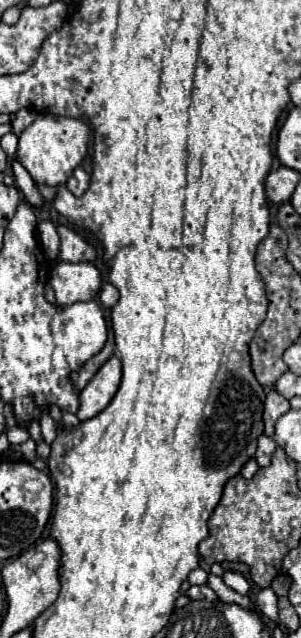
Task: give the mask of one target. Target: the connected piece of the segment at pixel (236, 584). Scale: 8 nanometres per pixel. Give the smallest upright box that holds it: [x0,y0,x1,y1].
[223,571,249,595]

